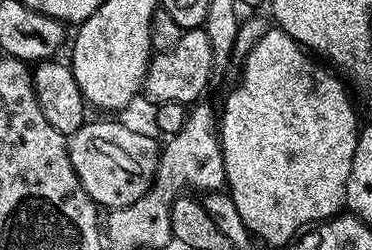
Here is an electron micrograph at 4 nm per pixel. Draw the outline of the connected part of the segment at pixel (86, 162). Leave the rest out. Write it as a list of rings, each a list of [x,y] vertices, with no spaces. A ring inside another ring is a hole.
[[[91,119],[83,124],[80,130],[69,136],[68,143],[72,170],[76,170],[76,178],[80,178],[80,186],[84,186],[84,194],[88,194],[88,198],[92,198],[95,204],[109,210],[134,204],[145,192],[154,187],[158,174],[160,144],[157,139],[128,130],[121,119],[106,119],[110,120]]]

